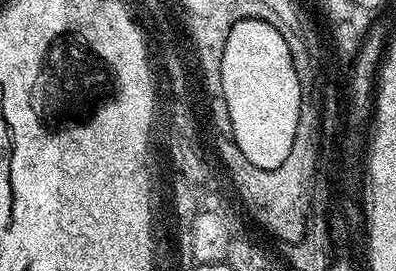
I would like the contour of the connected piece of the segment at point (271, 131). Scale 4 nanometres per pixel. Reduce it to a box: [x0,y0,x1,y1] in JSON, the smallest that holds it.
[225,21,300,169]

